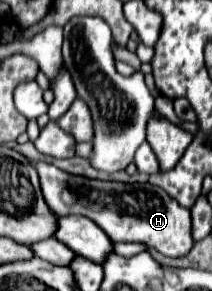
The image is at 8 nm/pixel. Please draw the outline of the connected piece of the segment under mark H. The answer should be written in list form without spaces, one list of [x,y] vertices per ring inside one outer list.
[[[44,161],[34,163],[34,169],[40,177],[44,201],[56,215],[84,215],[92,219],[112,241],[144,243],[146,247],[152,247],[166,257],[182,257],[194,245],[190,211],[180,207],[176,199],[172,199],[160,187],[150,183],[122,185],[76,177]]]

